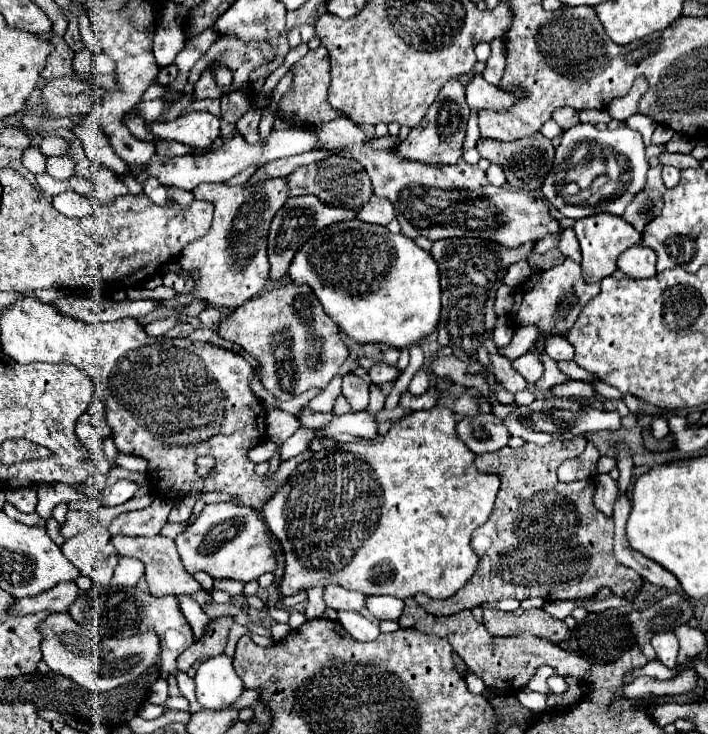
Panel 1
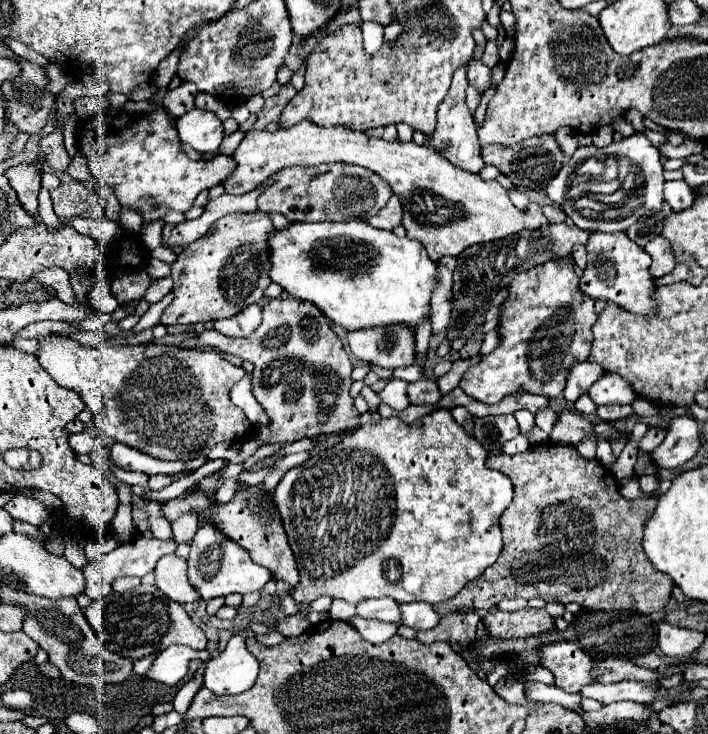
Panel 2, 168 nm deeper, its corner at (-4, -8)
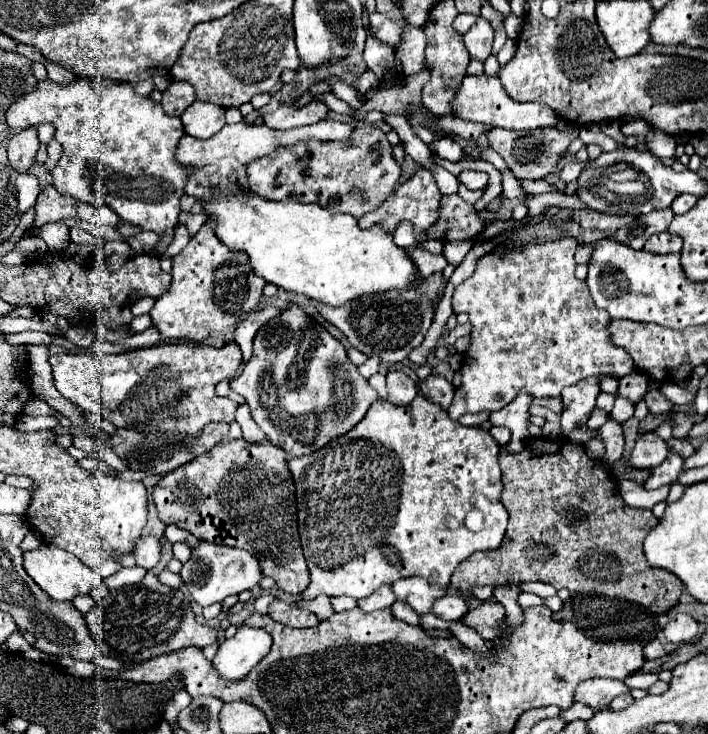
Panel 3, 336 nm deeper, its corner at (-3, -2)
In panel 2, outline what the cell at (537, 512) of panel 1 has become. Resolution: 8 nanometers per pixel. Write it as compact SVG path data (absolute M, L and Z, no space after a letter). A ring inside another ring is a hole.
M552 443L532 445L528 451L518 455L492 453L486 459L490 469L496 469L510 477L514 485L514 499L500 517L504 549L494 565L490 565L476 581L468 583L456 597L434 605L440 617L462 609L492 611L504 599L532 599L542 597L552 603L578 603L590 611L638 611L654 613L662 611L670 599L674 587L672 579L656 569L644 555L642 531L648 513L656 505L656 497L642 497L636 501L624 499L618 493L616 477L600 465L600 461L584 459L574 447L556 447Z

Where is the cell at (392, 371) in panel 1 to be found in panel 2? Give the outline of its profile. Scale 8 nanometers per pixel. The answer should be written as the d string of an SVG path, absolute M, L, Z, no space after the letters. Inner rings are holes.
M420 379L416 383L408 383L408 399L412 405L436 405L440 397L436 381Z

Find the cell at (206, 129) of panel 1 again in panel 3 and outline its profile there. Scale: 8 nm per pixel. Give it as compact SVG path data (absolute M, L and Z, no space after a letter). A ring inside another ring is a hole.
M195 101L191 107L185 109L181 115L185 133L197 139L207 139L219 133L225 125L225 109L215 107L213 103L199 103Z

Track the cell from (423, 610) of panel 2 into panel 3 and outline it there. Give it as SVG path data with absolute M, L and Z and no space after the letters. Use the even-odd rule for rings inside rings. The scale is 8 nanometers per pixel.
M445 595L433 605L433 613L445 621L459 621L469 611L469 599L463 595Z

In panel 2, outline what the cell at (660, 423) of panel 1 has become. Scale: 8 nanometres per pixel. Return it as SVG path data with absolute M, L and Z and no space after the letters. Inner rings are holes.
M660 427L648 429L648 433L642 437L642 441L638 445L640 451L652 451L652 449L656 449L664 441L664 435L666 435L666 429L660 429Z

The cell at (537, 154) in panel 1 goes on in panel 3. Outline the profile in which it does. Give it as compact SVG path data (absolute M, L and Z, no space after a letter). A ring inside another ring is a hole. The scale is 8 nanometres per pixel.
M555 127L533 129L533 131L511 131L511 129L491 129L487 133L491 149L495 149L517 179L543 179L551 171L557 169L561 161L561 153L569 147L571 141L577 139L577 129L569 127L567 131L559 131Z

